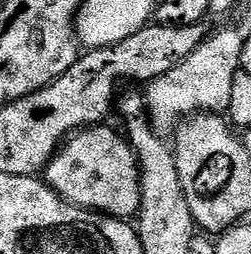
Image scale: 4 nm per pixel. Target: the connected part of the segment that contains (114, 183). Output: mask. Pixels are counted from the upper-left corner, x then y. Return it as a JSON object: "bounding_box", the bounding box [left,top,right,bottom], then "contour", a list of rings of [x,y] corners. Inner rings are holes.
{"bounding_box":[45,124,139,220],"contour":[[[100,124],[71,135],[45,171],[45,181],[56,192],[83,210],[98,210],[113,218],[131,220],[139,212],[139,162],[122,133]]]}

